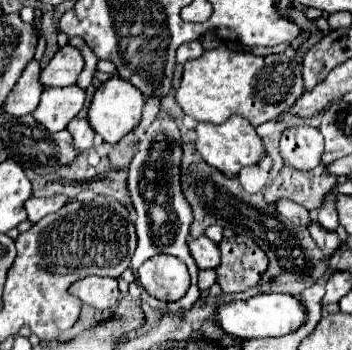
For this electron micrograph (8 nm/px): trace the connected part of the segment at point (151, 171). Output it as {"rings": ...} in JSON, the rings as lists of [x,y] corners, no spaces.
{"rings":[[[159,114],[151,126],[145,132],[145,142],[139,144],[139,158],[133,160],[129,168],[129,192],[133,200],[133,208],[137,214],[137,247],[131,259],[130,268],[134,275],[137,275],[139,265],[155,256],[155,254],[173,254],[179,260],[183,260],[189,268],[191,274],[191,286],[183,298],[177,302],[165,302],[149,296],[145,290],[141,290],[141,300],[145,300],[149,306],[161,310],[161,312],[171,312],[171,314],[183,314],[189,310],[197,298],[199,298],[199,288],[197,288],[197,264],[191,258],[191,252],[187,248],[187,238],[189,238],[189,226],[193,220],[191,208],[187,200],[181,194],[179,188],[179,164],[181,164],[181,138],[179,138],[179,128],[177,124],[165,116]]]}

